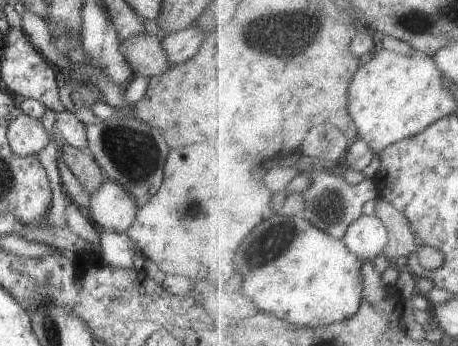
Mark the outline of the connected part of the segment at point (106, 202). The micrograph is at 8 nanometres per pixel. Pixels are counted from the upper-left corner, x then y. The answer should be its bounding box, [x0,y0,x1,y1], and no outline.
[88,181,137,234]

